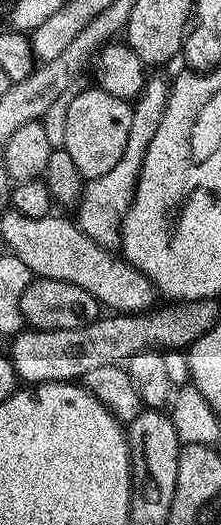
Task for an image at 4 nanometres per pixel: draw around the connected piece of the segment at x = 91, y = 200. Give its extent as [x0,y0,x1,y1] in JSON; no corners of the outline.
[75,77,169,249]

